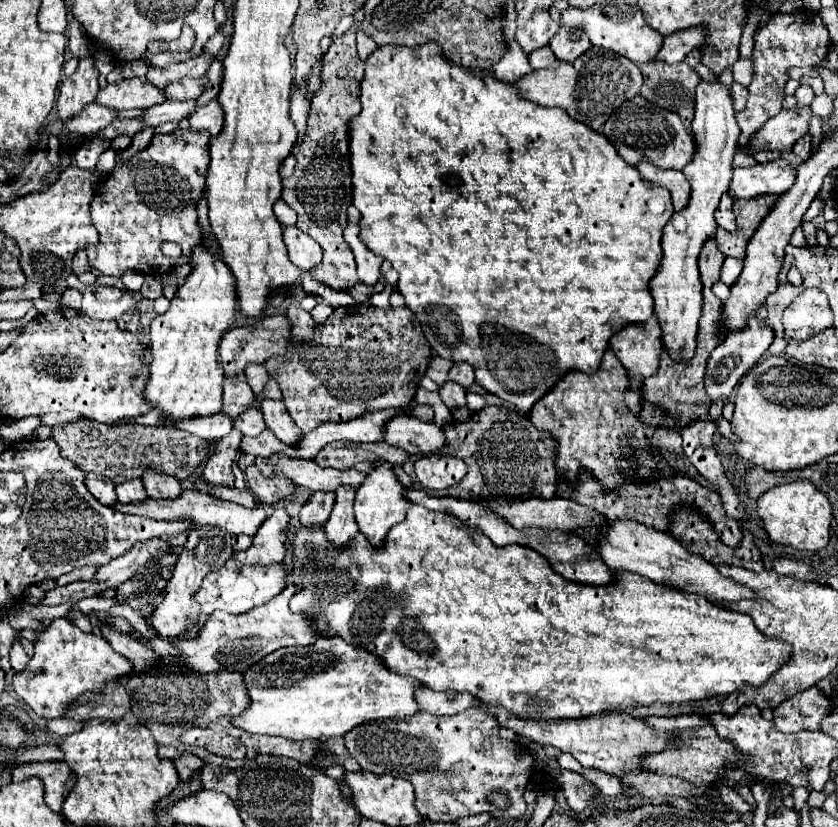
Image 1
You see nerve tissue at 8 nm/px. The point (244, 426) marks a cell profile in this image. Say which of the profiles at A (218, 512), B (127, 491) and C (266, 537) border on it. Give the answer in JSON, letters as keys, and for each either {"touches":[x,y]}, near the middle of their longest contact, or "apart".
{"A":"apart","B":"apart","C":"apart"}

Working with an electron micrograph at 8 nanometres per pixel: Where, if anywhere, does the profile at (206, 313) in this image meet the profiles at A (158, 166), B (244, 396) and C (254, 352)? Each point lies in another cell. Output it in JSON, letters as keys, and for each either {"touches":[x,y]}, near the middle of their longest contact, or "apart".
{"A":{"touches":[192,251]},"B":{"touches":[222,389]},"C":{"touches":[217,350]}}

